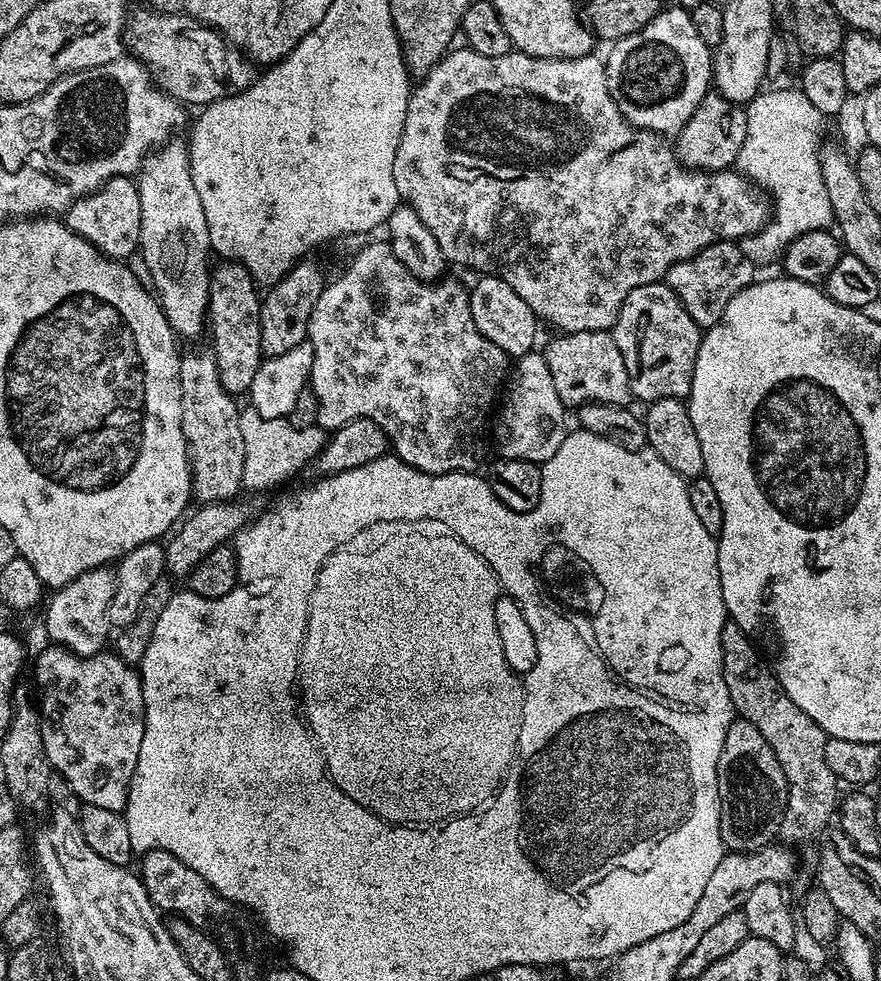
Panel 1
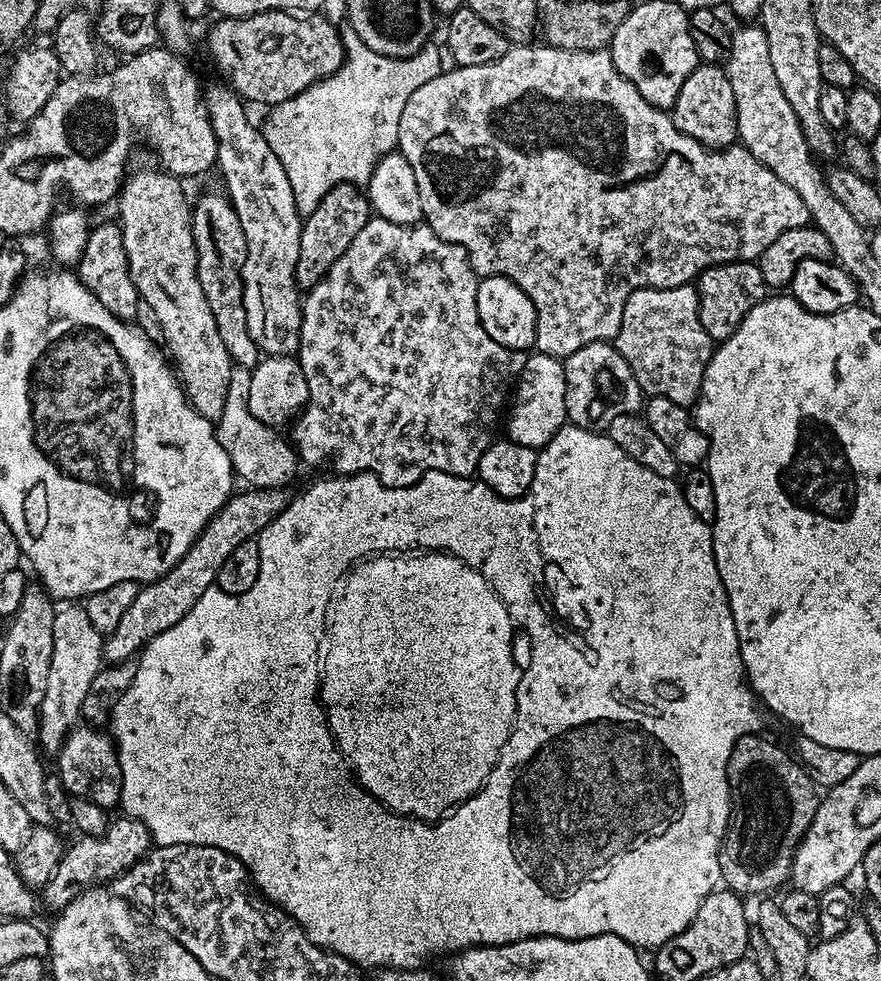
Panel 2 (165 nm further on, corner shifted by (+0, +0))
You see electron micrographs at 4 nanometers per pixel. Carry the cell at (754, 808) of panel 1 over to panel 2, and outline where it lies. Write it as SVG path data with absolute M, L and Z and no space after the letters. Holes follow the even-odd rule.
M752 734L738 738L730 754L728 790L732 793L732 811L728 818L728 828L720 841L720 879L731 891L739 892L745 897L759 897L761 894L771 893L768 891L779 884L789 883L796 848L810 822L814 822L814 814L820 805L817 784L789 753L788 756L774 741Z

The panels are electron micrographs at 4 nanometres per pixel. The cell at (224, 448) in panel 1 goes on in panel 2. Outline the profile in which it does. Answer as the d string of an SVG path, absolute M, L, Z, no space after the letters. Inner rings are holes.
M159 167L140 168L125 179L119 193L120 217L118 223L122 234L122 246L126 246L126 262L130 266L130 278L140 291L140 299L145 309L152 311L154 319L160 323L160 332L168 343L167 351L172 351L175 371L182 385L182 391L188 397L188 403L198 416L217 421L226 406L228 379L234 367L230 354L218 334L214 314L210 314L210 302L202 294L202 282L198 282L198 258L194 246L192 229L193 205L188 204L188 196L177 177Z

